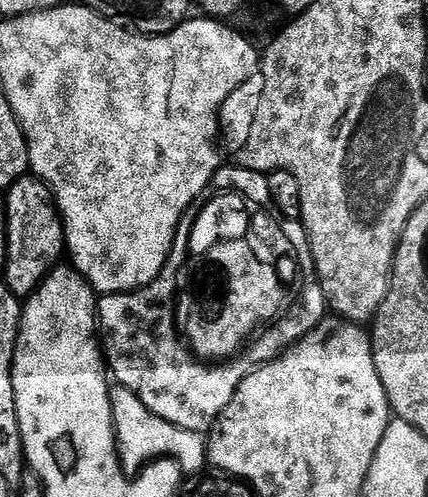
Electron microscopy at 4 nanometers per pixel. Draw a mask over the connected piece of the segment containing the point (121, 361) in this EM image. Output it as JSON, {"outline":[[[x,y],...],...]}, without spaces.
{"outline":[[[193,210],[184,213],[176,229],[170,256],[158,278],[136,291],[101,296],[96,303],[96,314],[100,346],[109,374],[131,390],[156,417],[180,429],[206,433],[250,374],[252,363],[238,357],[225,365],[207,365],[191,354],[180,334],[179,324],[178,327],[174,324],[174,298],[178,295],[178,286],[190,279],[189,273],[182,271],[182,266],[192,259],[189,237],[194,218]]]}

